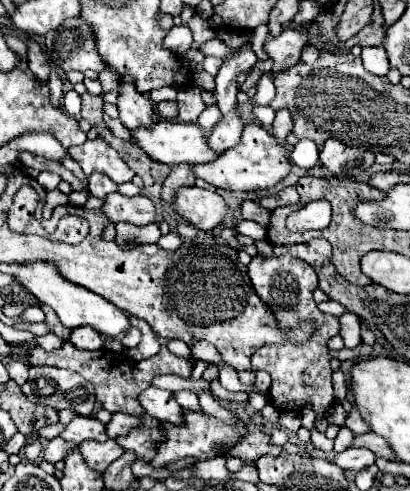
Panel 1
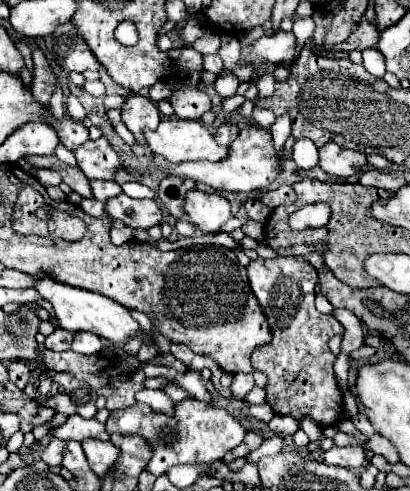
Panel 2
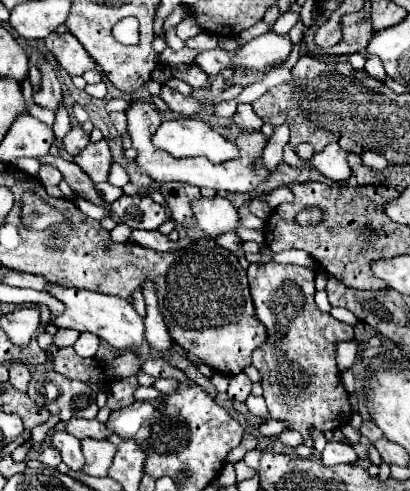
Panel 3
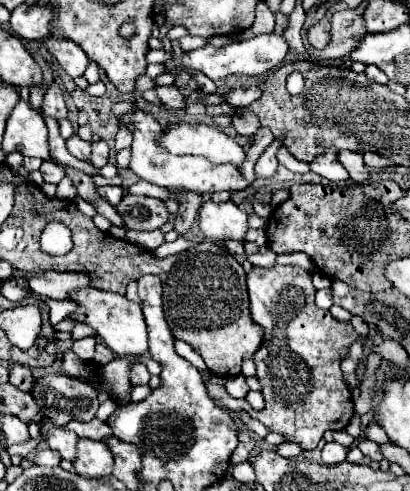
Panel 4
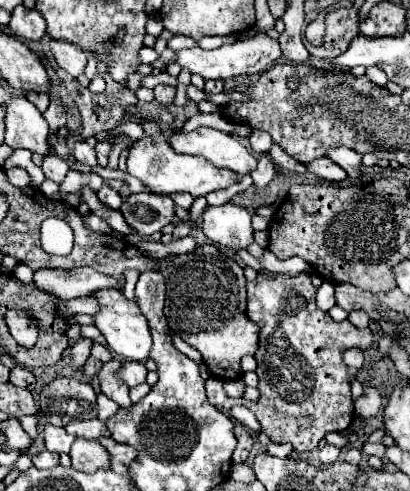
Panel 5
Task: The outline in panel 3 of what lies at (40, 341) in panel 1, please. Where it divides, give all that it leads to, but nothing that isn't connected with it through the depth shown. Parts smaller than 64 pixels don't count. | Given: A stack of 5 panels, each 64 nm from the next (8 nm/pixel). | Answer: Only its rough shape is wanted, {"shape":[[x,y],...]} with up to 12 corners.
{"shape":[[59,329],[54,336],[58,348],[73,346],[80,332]]}

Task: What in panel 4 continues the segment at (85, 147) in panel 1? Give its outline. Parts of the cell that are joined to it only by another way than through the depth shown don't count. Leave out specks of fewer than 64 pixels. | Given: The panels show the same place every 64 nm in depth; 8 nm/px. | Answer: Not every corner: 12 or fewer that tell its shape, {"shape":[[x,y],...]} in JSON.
{"shape":[[92,142],[88,162],[102,168],[108,162],[108,144]]}

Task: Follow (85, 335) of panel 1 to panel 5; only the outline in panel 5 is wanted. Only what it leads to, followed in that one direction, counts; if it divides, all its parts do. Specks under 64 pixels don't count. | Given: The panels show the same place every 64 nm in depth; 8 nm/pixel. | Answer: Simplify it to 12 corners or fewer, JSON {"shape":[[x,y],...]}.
{"shape":[[78,340],[70,348],[70,368],[78,370],[90,356],[92,340]]}

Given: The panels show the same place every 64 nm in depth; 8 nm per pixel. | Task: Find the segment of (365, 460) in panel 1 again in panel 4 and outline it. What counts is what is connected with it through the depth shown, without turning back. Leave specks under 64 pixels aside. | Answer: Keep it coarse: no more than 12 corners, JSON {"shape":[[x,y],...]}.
{"shape":[[336,442],[322,448],[328,466],[346,462],[348,448]]}

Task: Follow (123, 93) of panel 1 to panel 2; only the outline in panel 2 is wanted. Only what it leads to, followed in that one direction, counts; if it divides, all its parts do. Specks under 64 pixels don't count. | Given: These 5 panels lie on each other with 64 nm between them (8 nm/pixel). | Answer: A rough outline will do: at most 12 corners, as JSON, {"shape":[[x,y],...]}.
{"shape":[[130,94],[120,108],[122,122],[144,144],[142,130],[156,130],[158,108],[144,96]]}

